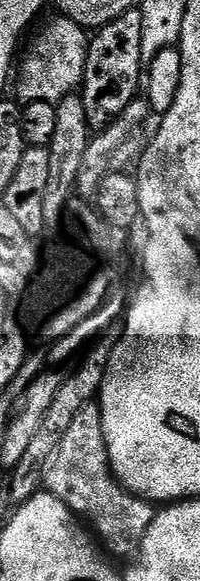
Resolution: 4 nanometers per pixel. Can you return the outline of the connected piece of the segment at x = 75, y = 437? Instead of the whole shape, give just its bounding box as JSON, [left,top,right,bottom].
[43,402,155,556]

